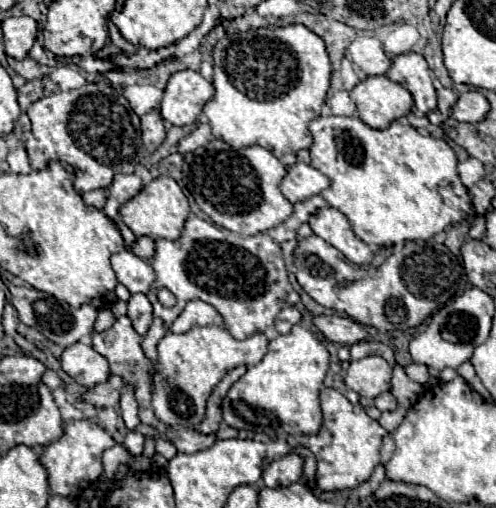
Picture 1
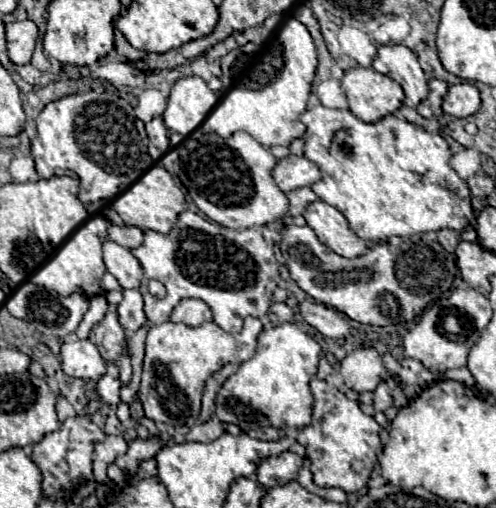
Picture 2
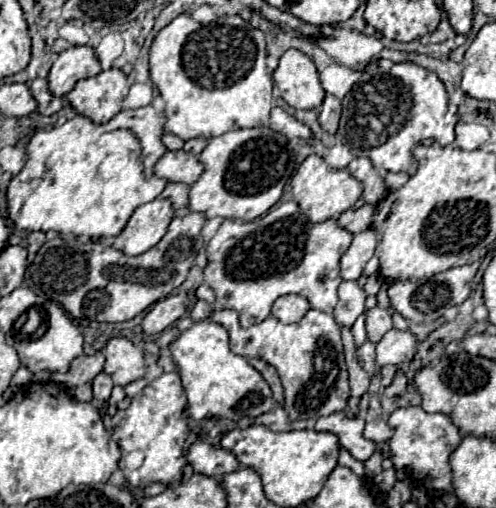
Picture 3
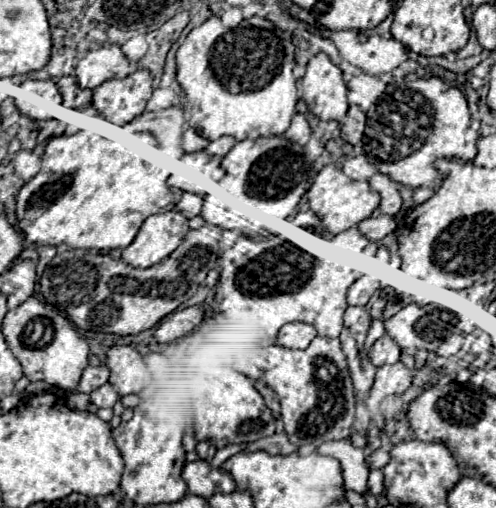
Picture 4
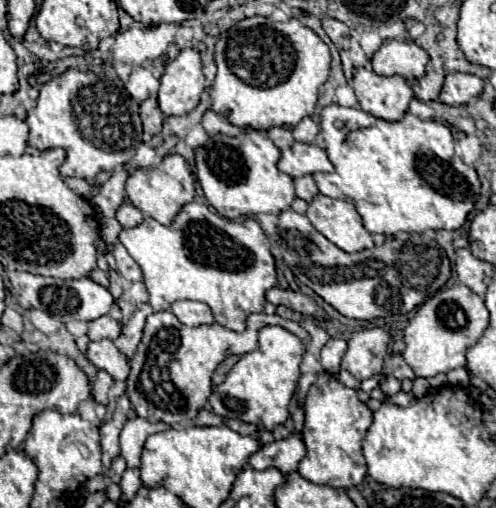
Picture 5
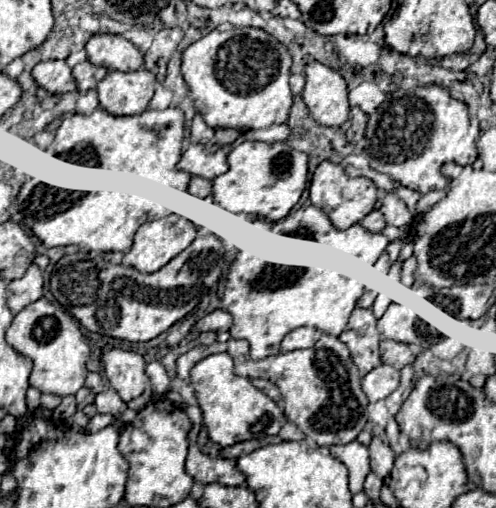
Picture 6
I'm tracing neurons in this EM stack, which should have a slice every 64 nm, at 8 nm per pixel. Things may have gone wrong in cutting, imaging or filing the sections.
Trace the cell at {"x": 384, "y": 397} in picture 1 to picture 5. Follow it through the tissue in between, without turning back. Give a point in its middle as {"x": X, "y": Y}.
{"x": 389, "y": 385}

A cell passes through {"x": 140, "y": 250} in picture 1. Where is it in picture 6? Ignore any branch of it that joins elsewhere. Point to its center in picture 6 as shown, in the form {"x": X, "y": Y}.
{"x": 374, "y": 222}

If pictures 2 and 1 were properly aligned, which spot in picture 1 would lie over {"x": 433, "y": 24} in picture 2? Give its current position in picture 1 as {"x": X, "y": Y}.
{"x": 439, "y": 30}

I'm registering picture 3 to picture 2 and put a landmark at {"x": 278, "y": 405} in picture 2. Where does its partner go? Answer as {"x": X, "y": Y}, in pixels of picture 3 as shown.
{"x": 208, "y": 398}

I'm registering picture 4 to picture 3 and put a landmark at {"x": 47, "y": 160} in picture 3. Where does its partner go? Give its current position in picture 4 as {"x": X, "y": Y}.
{"x": 59, "y": 171}

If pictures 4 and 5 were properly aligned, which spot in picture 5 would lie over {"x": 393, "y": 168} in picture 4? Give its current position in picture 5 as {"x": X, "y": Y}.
{"x": 111, "y": 158}

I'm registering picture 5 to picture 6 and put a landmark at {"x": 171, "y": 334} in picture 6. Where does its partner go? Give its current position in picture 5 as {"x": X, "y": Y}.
{"x": 320, "y": 308}

